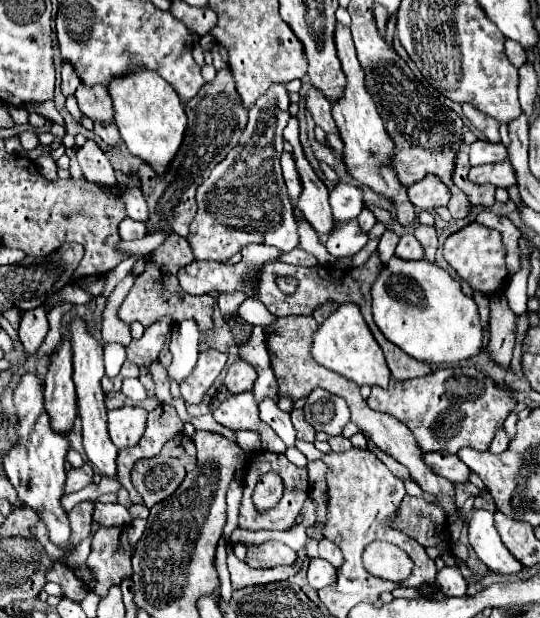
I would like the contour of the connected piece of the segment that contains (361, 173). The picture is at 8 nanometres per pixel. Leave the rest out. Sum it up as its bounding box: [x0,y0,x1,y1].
[333,23,415,225]

